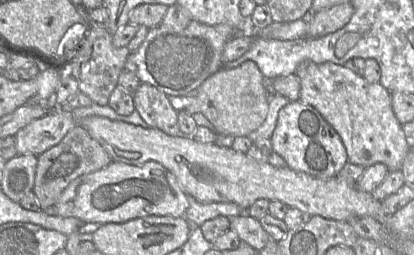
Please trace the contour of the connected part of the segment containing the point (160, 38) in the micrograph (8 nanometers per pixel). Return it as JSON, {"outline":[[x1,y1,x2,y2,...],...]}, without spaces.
{"outline":[[191,20,182,30,160,24,149,28,140,47,128,55,125,70,134,73,142,83,151,84,167,96,184,96,197,90,210,75,223,67,224,46,237,33,229,25,206,25,196,20]]}

